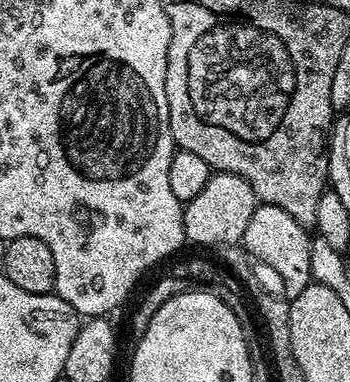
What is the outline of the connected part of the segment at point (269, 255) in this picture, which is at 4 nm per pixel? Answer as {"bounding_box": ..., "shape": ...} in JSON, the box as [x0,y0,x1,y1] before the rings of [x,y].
{"bounding_box":[242,204,313,298],"shape":[[[260,204],[256,207],[254,218],[250,218],[250,226],[246,226],[242,248],[253,261],[261,260],[280,279],[279,287],[285,297],[291,298],[301,293],[305,284],[313,283],[310,266],[312,245],[306,242],[306,229],[278,206]]]}

